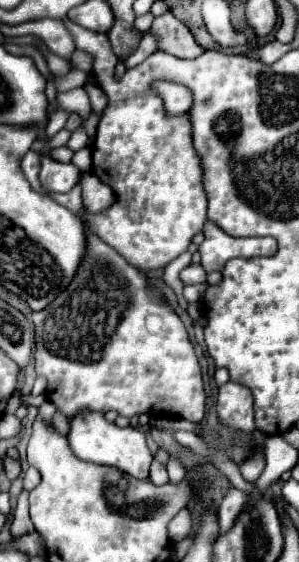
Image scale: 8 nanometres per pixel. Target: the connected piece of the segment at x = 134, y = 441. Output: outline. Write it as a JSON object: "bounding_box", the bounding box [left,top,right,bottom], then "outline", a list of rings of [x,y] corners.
{"bounding_box":[67,411,153,479],"outline":[[[83,411],[71,421],[71,431],[67,435],[71,451],[89,463],[99,463],[99,465],[109,465],[117,467],[123,473],[129,473],[135,479],[149,479],[149,467],[153,461],[153,455],[147,449],[145,443],[145,433],[133,427],[117,427],[115,423],[105,421],[103,413],[93,413],[93,411]]]}

